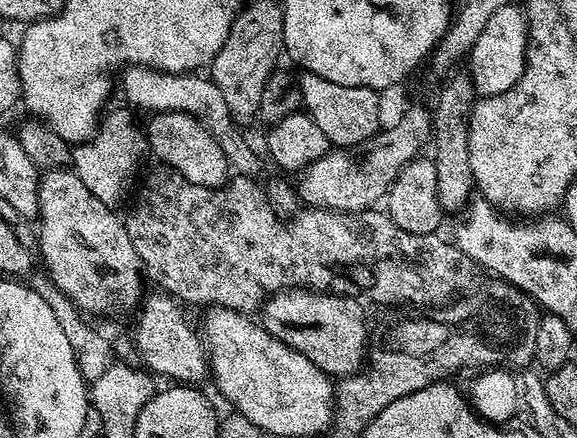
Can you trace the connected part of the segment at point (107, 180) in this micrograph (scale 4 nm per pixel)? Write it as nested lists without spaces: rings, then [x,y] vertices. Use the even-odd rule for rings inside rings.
[[[123,108],[112,112],[109,110],[93,138],[72,149],[72,169],[94,197],[112,208],[117,208],[126,197],[131,196],[140,177],[138,173],[151,152],[143,126],[136,123],[135,112],[131,108]]]

